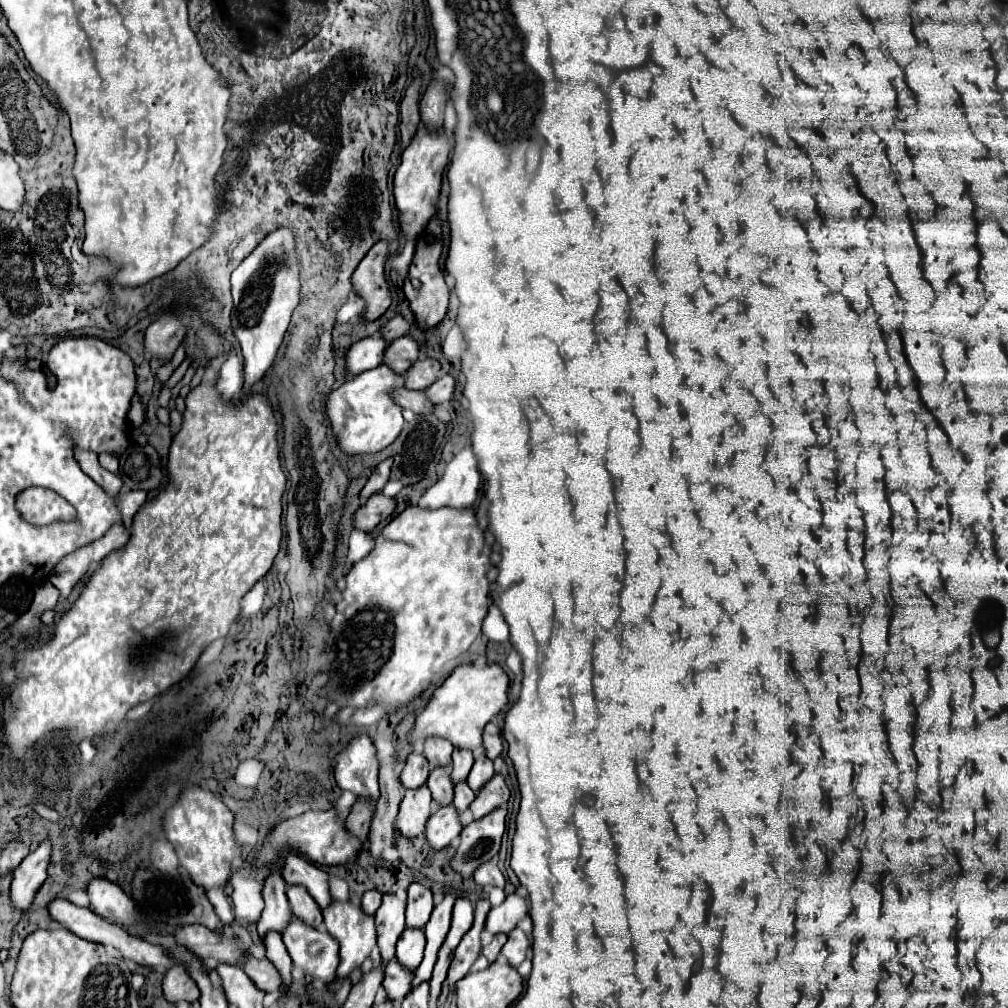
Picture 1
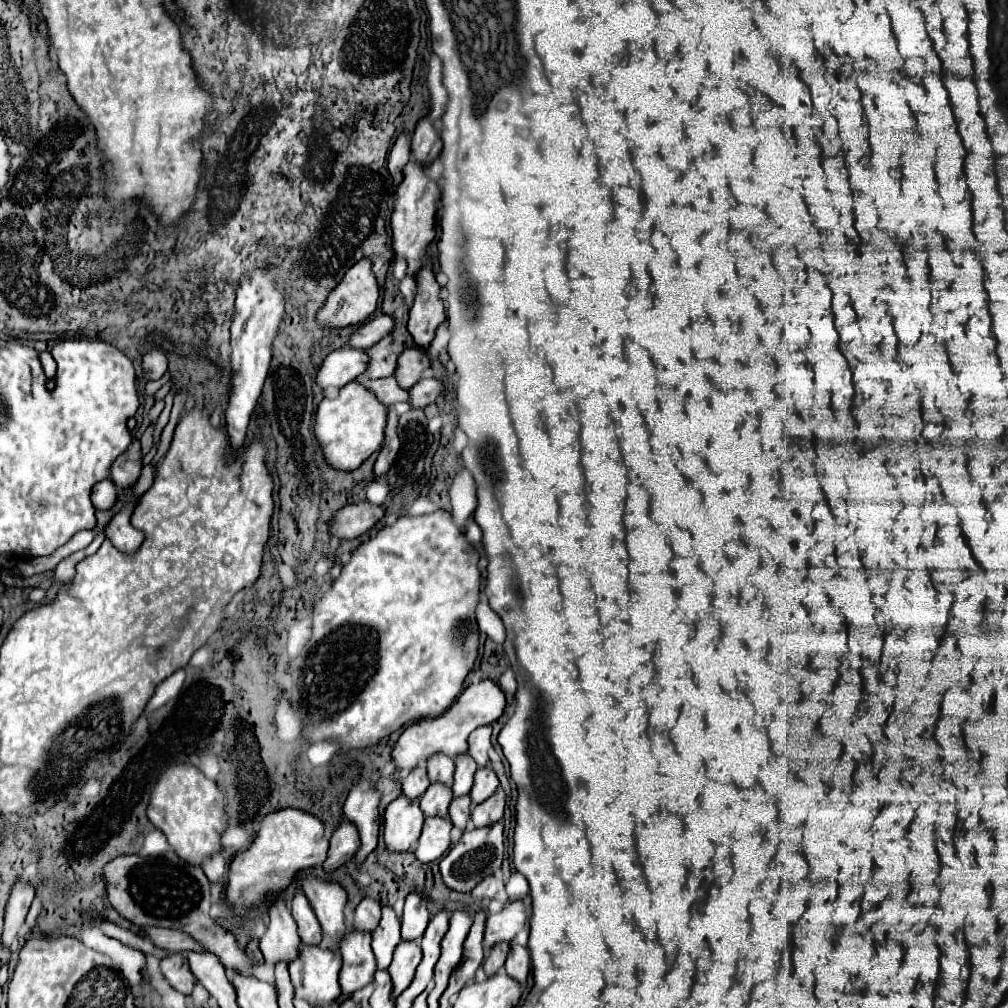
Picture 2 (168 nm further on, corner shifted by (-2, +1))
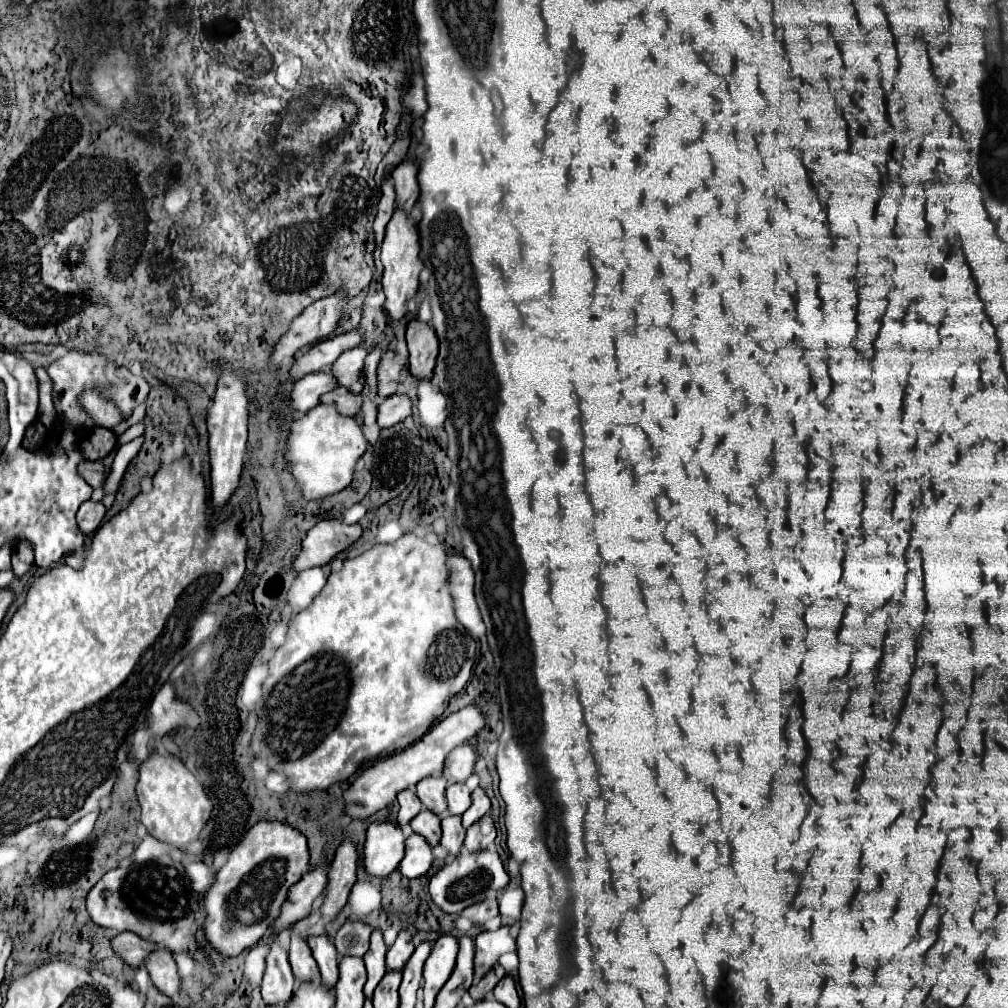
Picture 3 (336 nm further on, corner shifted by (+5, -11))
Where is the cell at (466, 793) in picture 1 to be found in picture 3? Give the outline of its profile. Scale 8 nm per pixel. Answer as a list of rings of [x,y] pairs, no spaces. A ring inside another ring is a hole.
[[[444,817],[442,819],[442,841],[440,841],[440,845],[448,851],[448,855],[456,857],[460,853],[462,843],[464,843],[464,835],[466,835],[466,829],[462,827],[460,817]]]

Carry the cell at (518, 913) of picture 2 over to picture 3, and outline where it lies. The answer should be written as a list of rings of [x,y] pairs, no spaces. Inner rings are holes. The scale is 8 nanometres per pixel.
[[[508,927],[498,931],[484,931],[474,939],[474,983],[478,983],[500,959],[502,953],[514,951],[516,943]]]

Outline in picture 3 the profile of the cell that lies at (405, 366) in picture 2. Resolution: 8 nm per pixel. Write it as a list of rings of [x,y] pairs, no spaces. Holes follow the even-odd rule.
[[[384,351],[378,365],[378,397],[390,397],[398,389],[400,365],[394,361],[394,351]]]

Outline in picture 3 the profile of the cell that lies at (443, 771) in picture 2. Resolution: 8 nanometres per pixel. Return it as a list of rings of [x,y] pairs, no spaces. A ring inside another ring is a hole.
[[[426,777],[416,785],[416,795],[428,811],[442,815],[446,811],[444,789],[446,789],[446,781],[442,781],[442,777]]]

